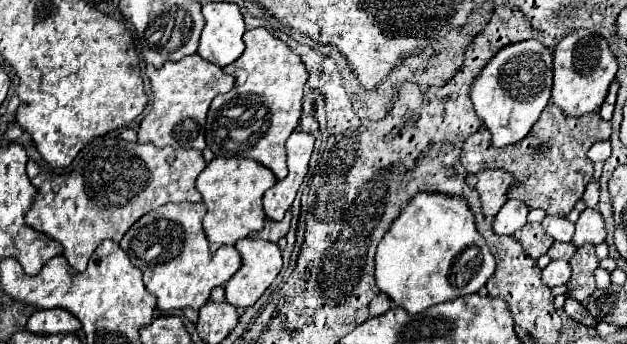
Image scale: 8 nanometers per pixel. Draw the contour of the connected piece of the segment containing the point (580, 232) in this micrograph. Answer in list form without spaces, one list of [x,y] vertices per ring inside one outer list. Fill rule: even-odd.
[[[586,208],[576,222],[576,232],[572,242],[576,246],[582,246],[586,242],[600,244],[604,242],[604,238],[606,238],[606,226],[604,226],[602,214],[596,208]]]

